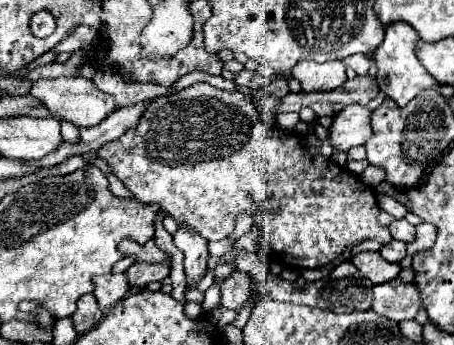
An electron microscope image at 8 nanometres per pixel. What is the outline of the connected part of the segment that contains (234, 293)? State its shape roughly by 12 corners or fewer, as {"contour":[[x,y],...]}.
{"contour":[[233,271],[221,287],[221,305],[239,311],[251,301],[251,279]]}

